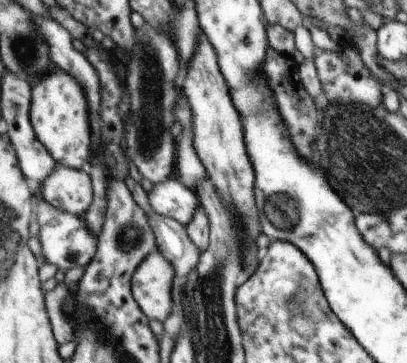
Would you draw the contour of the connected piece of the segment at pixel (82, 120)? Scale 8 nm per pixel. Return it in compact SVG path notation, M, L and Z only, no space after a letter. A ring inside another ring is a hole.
M53 67L46 75L36 79L32 96L31 120L38 136L56 163L80 170L93 154L88 119L88 100L80 82L62 68Z

